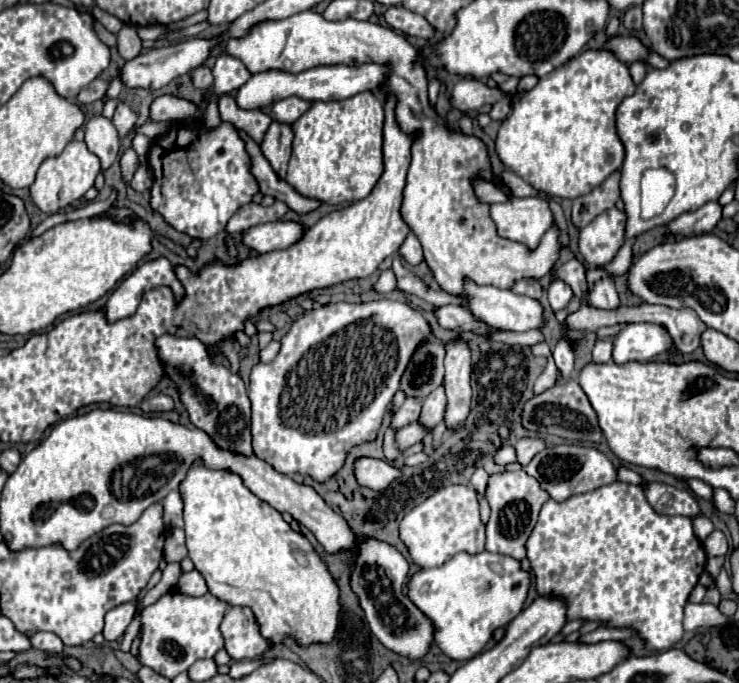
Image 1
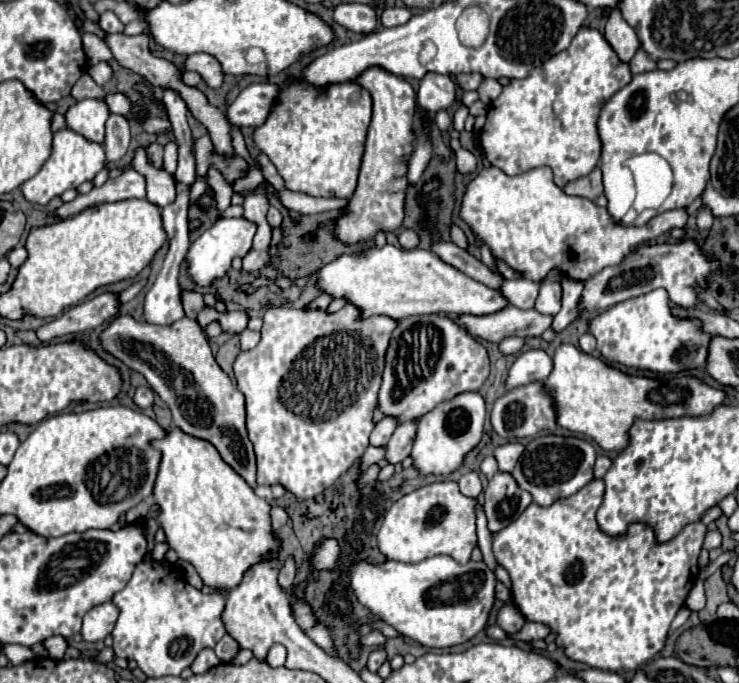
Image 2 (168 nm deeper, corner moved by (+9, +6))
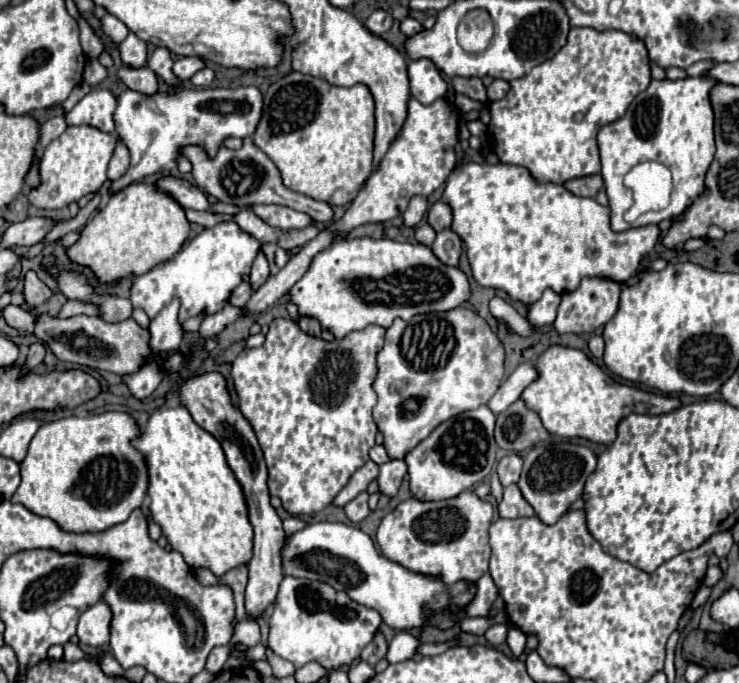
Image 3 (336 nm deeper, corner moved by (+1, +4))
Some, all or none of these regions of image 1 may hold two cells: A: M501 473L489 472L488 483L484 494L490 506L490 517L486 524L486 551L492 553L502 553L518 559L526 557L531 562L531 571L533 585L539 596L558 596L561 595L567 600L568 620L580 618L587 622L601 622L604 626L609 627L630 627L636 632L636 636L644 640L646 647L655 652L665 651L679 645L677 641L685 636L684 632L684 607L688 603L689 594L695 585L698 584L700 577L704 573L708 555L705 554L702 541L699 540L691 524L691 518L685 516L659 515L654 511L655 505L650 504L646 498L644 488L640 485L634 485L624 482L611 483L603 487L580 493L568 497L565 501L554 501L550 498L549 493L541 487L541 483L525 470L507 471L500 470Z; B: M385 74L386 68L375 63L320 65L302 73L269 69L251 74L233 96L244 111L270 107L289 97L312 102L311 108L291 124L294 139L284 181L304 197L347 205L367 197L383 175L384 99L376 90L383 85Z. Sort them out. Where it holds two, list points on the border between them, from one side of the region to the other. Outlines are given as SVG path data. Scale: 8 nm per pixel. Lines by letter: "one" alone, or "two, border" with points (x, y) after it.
A: two, border (550, 498), (540, 508), (536, 522), (528, 535), (525, 543), (526, 556)
B: two, border (375, 92), (363, 90), (341, 100), (314, 100), (312, 102)

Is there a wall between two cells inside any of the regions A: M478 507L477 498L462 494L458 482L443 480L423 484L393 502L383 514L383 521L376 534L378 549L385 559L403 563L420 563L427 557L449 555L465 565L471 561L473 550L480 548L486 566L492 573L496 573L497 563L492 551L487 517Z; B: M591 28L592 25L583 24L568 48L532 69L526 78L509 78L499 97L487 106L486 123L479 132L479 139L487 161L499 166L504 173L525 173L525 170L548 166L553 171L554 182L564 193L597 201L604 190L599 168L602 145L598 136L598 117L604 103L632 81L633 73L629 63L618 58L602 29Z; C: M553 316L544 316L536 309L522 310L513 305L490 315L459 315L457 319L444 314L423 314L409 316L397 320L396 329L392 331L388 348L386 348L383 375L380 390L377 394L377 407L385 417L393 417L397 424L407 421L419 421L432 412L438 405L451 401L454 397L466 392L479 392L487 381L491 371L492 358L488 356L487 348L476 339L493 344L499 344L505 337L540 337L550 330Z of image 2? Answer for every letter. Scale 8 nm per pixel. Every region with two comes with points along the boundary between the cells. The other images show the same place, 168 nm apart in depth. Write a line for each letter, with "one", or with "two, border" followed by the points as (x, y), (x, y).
A: two, border (478, 508), (476, 510), (477, 547)
B: two, border (598, 166), (587, 174), (570, 180), (563, 188)
C: two, border (456, 319), (466, 329), (477, 337)

